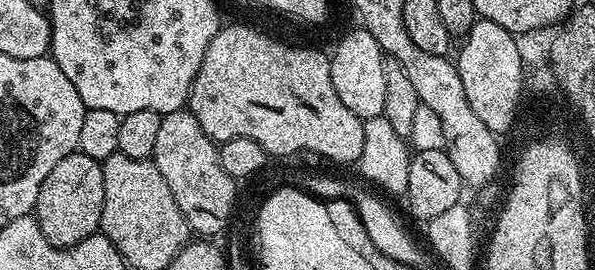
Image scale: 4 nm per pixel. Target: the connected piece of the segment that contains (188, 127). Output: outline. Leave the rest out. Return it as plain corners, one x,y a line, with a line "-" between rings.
188,108
176,109
174,113
164,114
159,123
159,135
155,142
155,151
152,155
152,162
155,167
159,167
159,175
163,175
163,179
167,179
167,187
171,187
171,195
175,195
175,203
179,203
179,211
183,211
183,219
187,222
190,230
197,235
211,235
207,233
224,234
230,228
229,220
233,217
233,204
237,201
238,182
231,175
227,175
227,171
223,171
223,163
219,163
219,155
217,154
218,146
203,131
203,127
199,127
199,119
195,119
195,115
189,112

